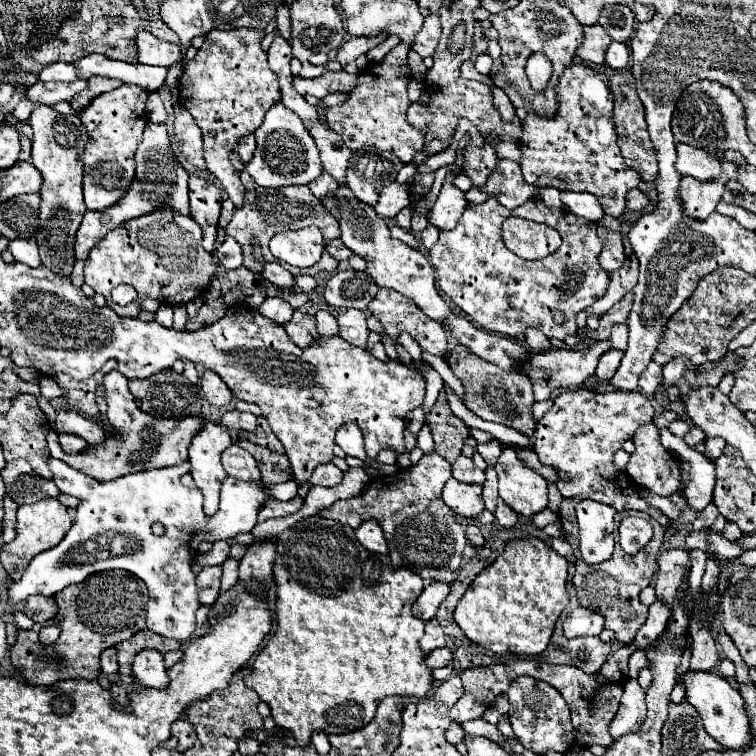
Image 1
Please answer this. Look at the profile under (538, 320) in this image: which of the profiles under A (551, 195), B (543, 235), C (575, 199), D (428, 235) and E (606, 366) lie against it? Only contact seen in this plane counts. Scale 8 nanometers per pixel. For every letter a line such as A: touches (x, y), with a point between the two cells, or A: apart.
A: touches (548, 206)
B: touches (529, 220)
C: touches (578, 215)
D: touches (435, 241)
E: apart

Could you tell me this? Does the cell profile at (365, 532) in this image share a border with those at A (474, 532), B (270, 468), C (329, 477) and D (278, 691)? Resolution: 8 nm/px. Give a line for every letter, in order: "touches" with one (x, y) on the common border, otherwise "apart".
A: apart
B: apart
C: apart
D: touches (365, 547)

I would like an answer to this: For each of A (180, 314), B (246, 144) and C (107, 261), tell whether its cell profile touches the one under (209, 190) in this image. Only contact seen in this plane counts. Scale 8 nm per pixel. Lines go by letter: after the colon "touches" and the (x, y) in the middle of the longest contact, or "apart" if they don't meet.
A: apart
B: apart
C: touches (202, 233)

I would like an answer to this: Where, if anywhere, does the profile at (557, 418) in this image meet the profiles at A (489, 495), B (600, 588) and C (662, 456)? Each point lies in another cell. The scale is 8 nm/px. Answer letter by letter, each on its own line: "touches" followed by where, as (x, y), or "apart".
A: apart
B: touches (653, 518)
C: touches (639, 427)

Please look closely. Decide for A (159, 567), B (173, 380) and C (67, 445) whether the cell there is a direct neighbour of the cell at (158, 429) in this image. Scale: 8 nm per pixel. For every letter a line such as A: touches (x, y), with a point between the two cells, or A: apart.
A: touches (114, 478)
B: touches (150, 414)
C: touches (68, 452)

